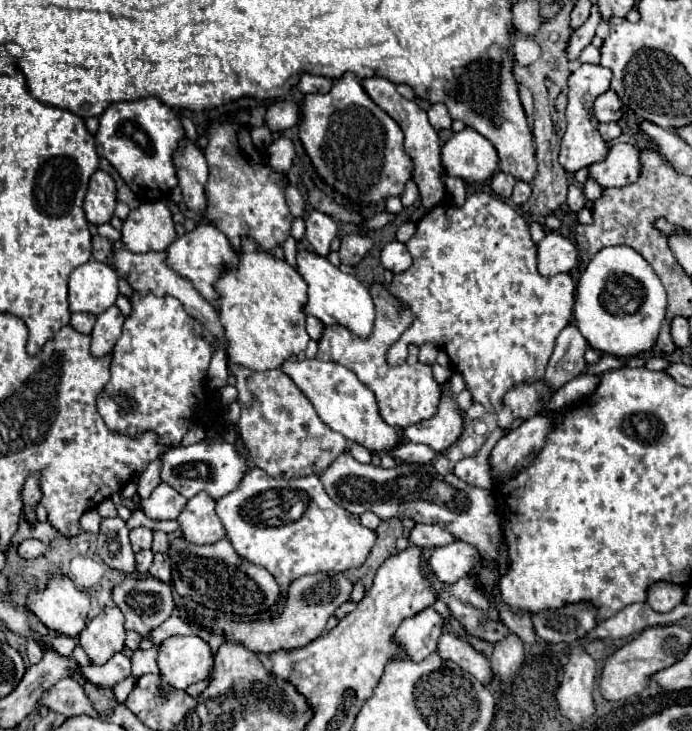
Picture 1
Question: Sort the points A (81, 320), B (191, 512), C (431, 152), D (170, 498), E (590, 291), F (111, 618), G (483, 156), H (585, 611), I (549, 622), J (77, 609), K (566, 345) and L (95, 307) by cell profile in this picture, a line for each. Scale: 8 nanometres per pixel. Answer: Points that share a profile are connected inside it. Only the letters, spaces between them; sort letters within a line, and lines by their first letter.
A
B
C
D
E
F
G
H I
J
K
L

